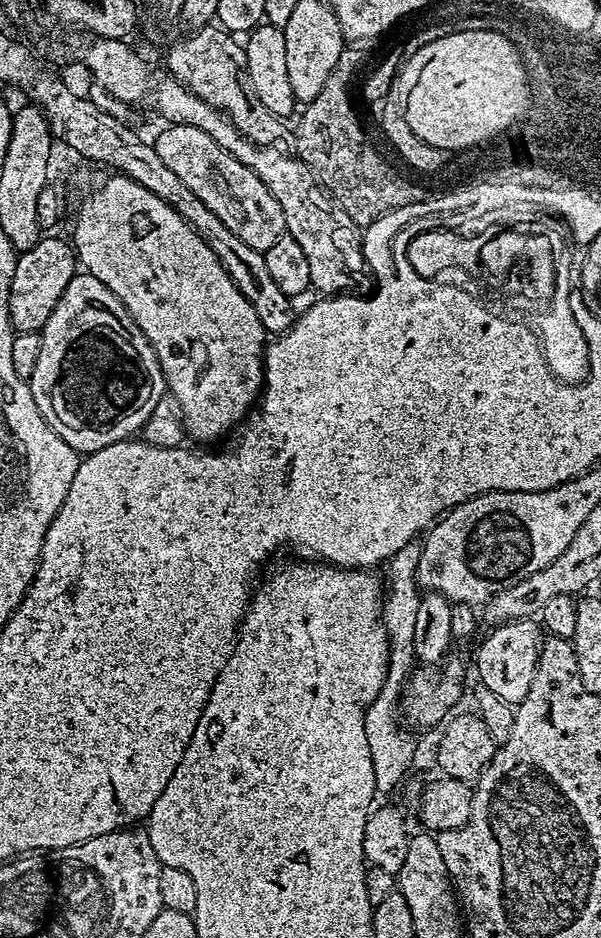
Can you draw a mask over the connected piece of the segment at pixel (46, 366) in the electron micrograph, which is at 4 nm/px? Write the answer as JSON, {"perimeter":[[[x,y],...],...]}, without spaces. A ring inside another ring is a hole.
{"perimeter":[[[77,274],[62,290],[54,314],[40,332],[38,362],[30,387],[34,402],[46,422],[78,454],[97,452],[119,440],[135,437],[154,414],[154,406],[166,394],[160,359],[142,330],[130,318],[126,306],[98,278]]]}

